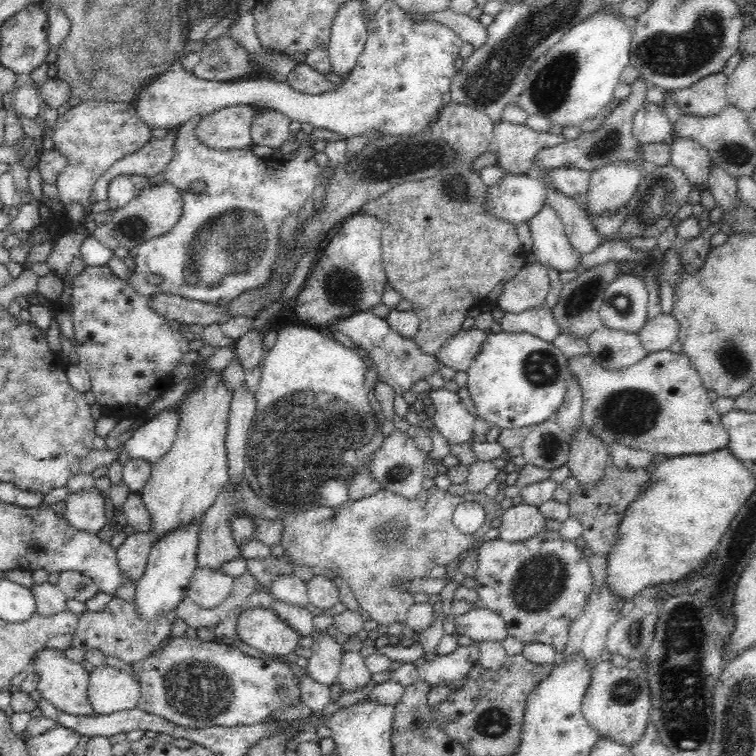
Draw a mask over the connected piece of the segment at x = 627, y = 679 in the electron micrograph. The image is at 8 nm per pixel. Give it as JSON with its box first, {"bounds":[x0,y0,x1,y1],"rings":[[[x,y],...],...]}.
{"bounds":[580,661,651,746],"rings":[[[597,661],[592,668],[588,690],[580,704],[584,718],[602,738],[631,746],[644,736],[648,726],[651,700],[648,681],[640,671],[616,667],[611,661]]]}

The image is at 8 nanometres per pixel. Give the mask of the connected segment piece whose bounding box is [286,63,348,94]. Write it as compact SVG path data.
M298 63L295 71L287 78L287 83L298 92L302 94L322 94L323 92L328 92L328 90L334 90L337 86L340 86L343 82L346 82L348 75L342 79L342 77L336 77L334 71L331 70L330 75L322 75L314 68L310 68L306 63Z

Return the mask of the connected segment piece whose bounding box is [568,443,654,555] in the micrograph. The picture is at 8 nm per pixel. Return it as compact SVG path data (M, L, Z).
M612 443L609 446L609 463L602 478L595 483L582 484L572 493L568 502L569 516L583 526L581 536L586 541L589 554L607 555L617 540L618 529L630 503L641 493L650 478L646 466L654 455L648 451L635 449L624 444Z

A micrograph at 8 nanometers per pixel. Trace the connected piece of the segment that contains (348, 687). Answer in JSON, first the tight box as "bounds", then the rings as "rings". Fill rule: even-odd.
{"bounds":[335,652,372,692],"rings":[[[342,652],[342,664],[335,683],[343,692],[354,692],[368,686],[372,680],[372,673],[366,667],[366,661],[359,652]]]}

